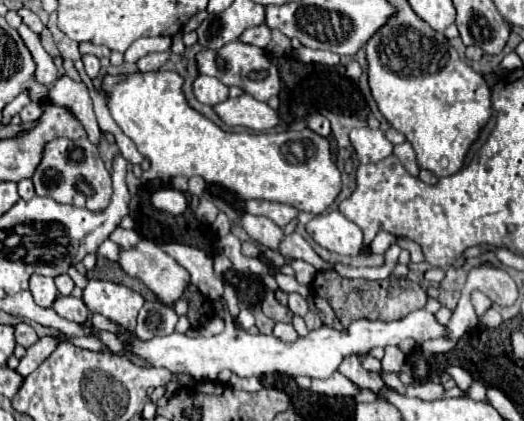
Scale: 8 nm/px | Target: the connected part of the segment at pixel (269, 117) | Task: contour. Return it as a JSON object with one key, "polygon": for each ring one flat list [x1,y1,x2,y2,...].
{"polygon":[[252,95,228,97,214,107,216,115,228,127,248,127,254,131,266,131,278,125,278,115,272,107,256,101]]}

